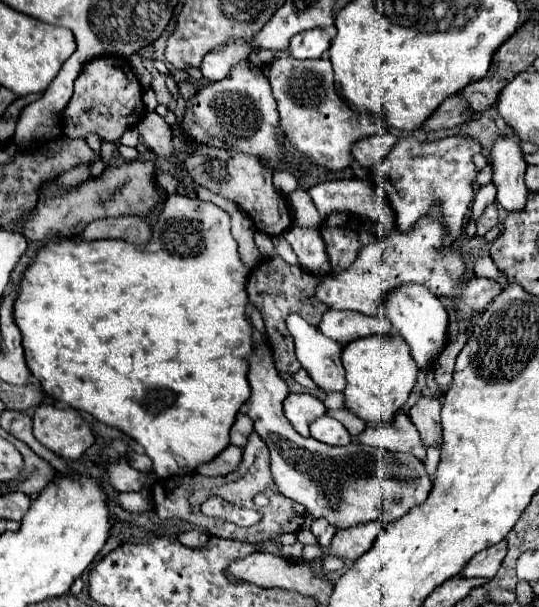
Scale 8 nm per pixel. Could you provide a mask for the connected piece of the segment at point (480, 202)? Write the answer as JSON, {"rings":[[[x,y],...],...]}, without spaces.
{"rings":[[[487,183],[487,185],[479,187],[479,191],[475,195],[475,201],[473,201],[473,207],[471,207],[471,219],[477,220],[481,216],[481,213],[485,211],[487,203],[493,203],[495,201],[495,191],[497,189],[495,189],[493,183]]]}

